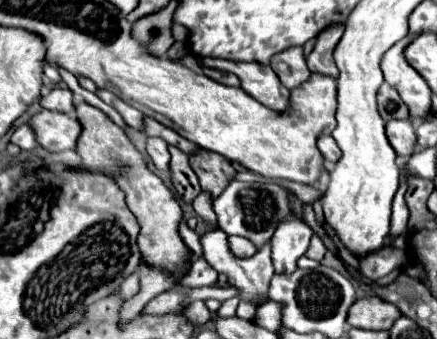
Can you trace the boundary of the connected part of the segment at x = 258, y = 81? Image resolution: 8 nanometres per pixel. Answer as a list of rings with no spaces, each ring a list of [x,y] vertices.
[[[198,58],[198,62],[200,66],[206,68],[216,68],[236,74],[240,78],[242,90],[252,98],[256,98],[260,104],[280,112],[290,108],[290,90],[282,86],[282,82],[278,80],[278,76],[270,66],[258,62],[232,62],[220,58]]]

